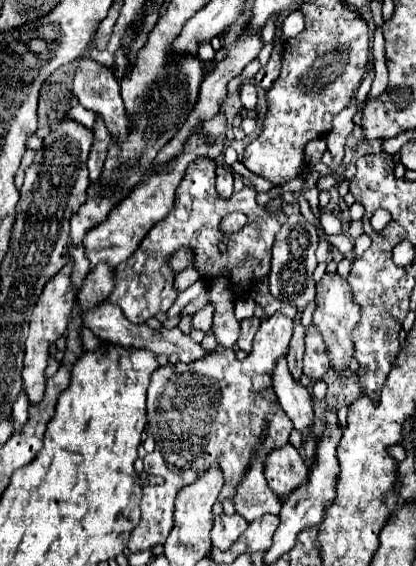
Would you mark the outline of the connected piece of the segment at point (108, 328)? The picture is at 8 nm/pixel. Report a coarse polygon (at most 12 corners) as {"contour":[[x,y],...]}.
{"contour":[[97,305],[85,325],[111,345],[177,353],[207,355],[189,335],[127,321],[119,305]]}

